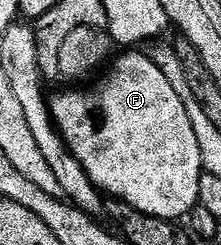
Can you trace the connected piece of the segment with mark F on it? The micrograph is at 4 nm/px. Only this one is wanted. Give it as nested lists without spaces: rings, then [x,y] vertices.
[[[138,52],[119,53],[105,71],[106,79],[95,90],[81,94],[78,91],[81,89],[66,88],[63,94],[55,98],[53,95],[49,99],[50,114],[72,156],[80,162],[86,175],[103,195],[132,204],[132,208],[150,218],[182,220],[198,205],[200,176],[204,172],[200,144],[196,144],[192,120],[188,120],[188,112],[180,96],[176,96],[176,88],[168,84],[168,76],[160,72],[149,53],[134,53]]]

